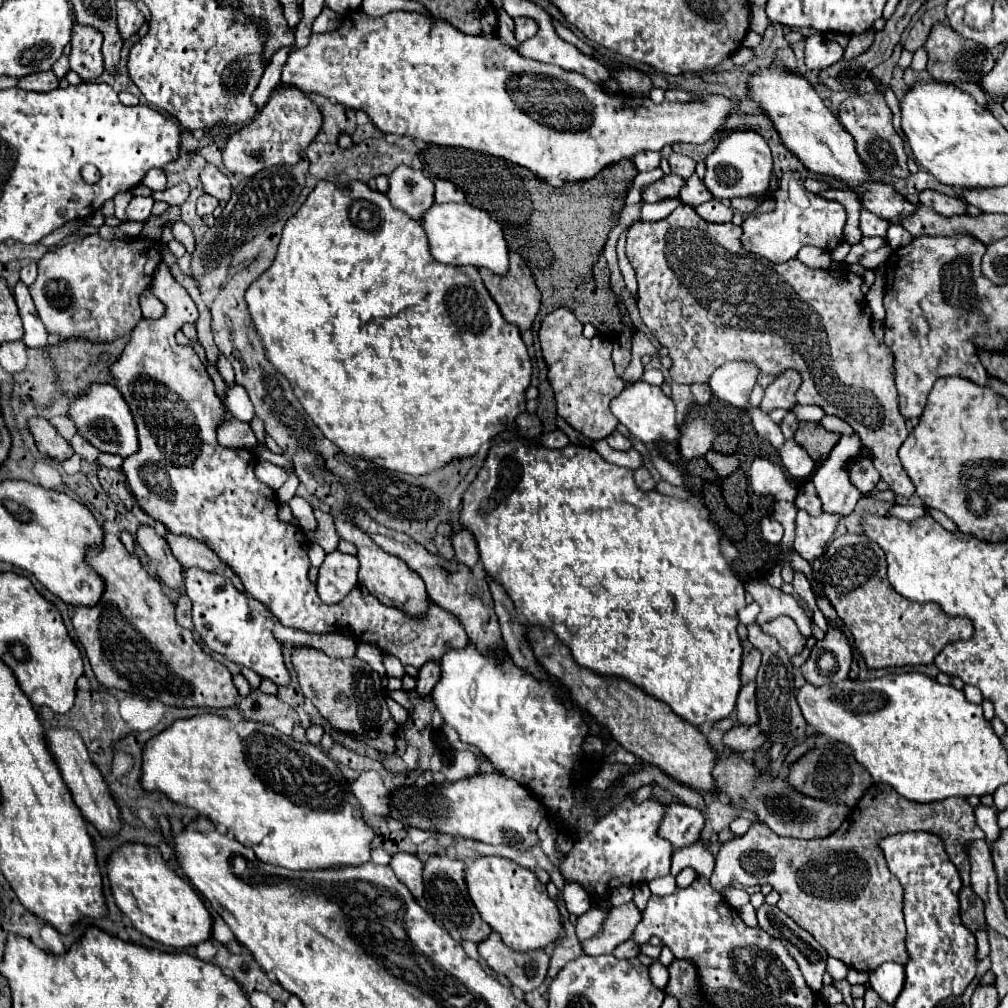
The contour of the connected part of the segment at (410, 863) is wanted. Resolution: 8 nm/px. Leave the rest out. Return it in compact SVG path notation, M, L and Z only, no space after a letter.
M405 852L393 854L389 866L393 868L395 876L411 890L415 898L423 896L423 876L421 876L423 862L415 854L405 854Z

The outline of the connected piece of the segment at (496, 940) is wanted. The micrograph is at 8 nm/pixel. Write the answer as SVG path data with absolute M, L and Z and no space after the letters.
M491 932L491 936L479 944L479 956L495 974L503 974L523 992L531 992L541 986L549 964L549 958L543 950L517 954L509 950L495 932Z

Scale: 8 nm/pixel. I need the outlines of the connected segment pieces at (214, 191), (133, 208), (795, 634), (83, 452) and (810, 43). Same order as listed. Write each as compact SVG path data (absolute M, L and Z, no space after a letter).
M207 164L201 172L201 184L203 184L203 190L211 196L215 196L217 200L229 200L231 196L231 184L229 184L229 178L217 170L213 164Z
M133 198L125 210L127 220L147 220L151 214L151 206L153 206L153 198Z
M777 616L775 620L761 624L761 630L765 634L771 634L773 638L777 638L779 646L783 646L789 656L799 654L805 646L805 636L797 630L795 620L789 616Z
M75 434L75 436L71 438L71 446L73 446L73 450L75 450L83 460L87 460L87 462L95 462L97 456L99 456L99 450L93 448L93 446L91 446L83 436L79 436L79 434Z
M811 34L805 42L805 64L811 70L823 70L835 62L839 62L843 58L843 48L833 42L827 40L823 34Z

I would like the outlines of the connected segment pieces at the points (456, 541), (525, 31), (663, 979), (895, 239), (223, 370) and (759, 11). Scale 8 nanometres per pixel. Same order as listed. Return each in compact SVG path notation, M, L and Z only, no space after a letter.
M465 530L457 532L453 538L453 550L455 550L455 562L461 562L469 568L473 568L479 560L479 552L477 552L477 544L473 540L473 536Z
M515 18L515 36L517 36L517 40L525 42L527 38L533 38L535 30L539 30L535 20L531 20L531 18Z
M655 960L655 962L649 966L649 978L655 982L657 988L665 990L665 984L667 984L667 978L669 978L667 968L665 968L659 960Z
M891 224L889 226L889 232L887 232L887 242L891 244L891 248L899 248L899 246L905 246L913 240L911 234L907 234L907 230L903 230L899 224Z
M223 354L217 356L217 370L219 370L219 374L223 376L223 380L225 380L227 384L233 384L233 382L235 382L235 380L233 380L233 368L231 368L231 364L227 362L227 358L223 358Z
M753 6L753 12L751 12L751 30L763 34L769 26L769 18L765 14L765 8L759 8L759 6Z

